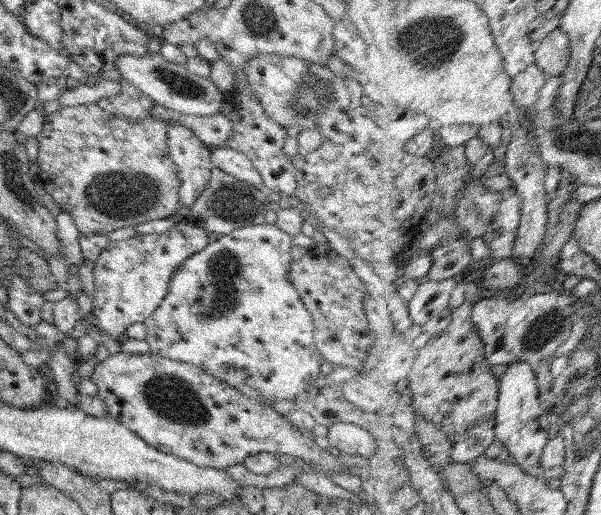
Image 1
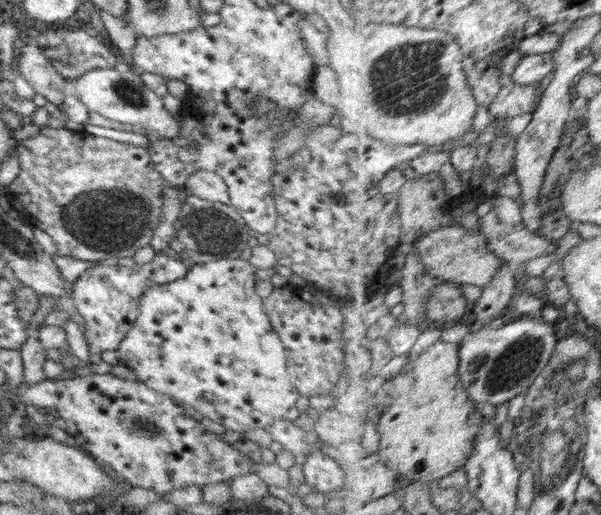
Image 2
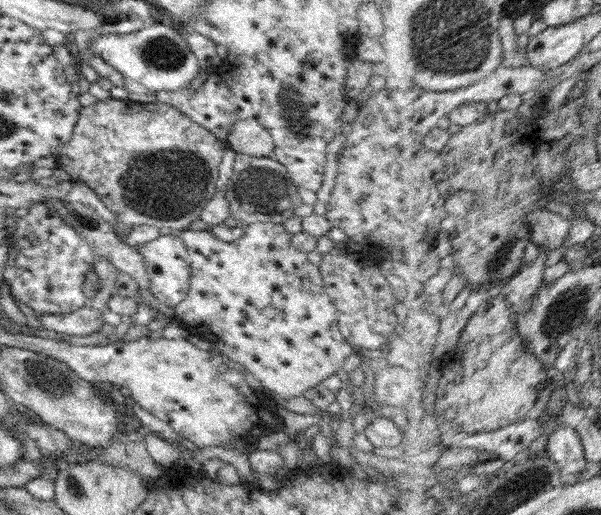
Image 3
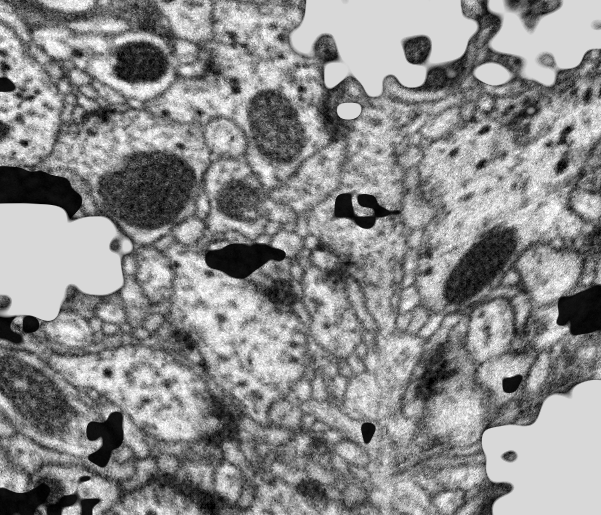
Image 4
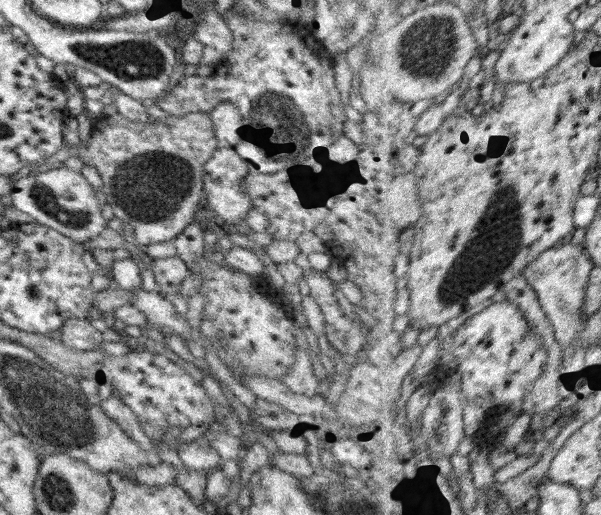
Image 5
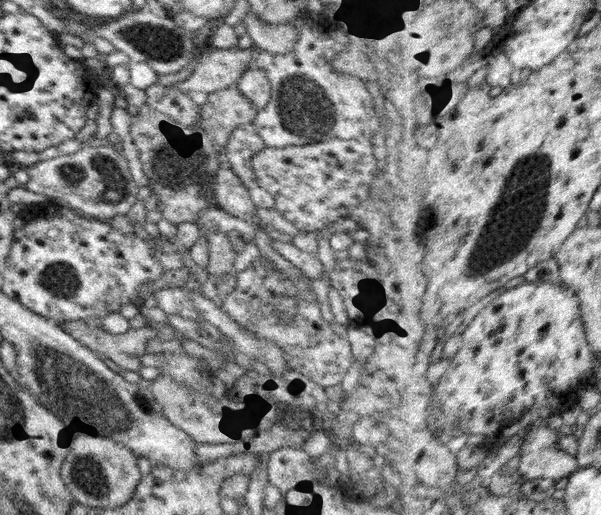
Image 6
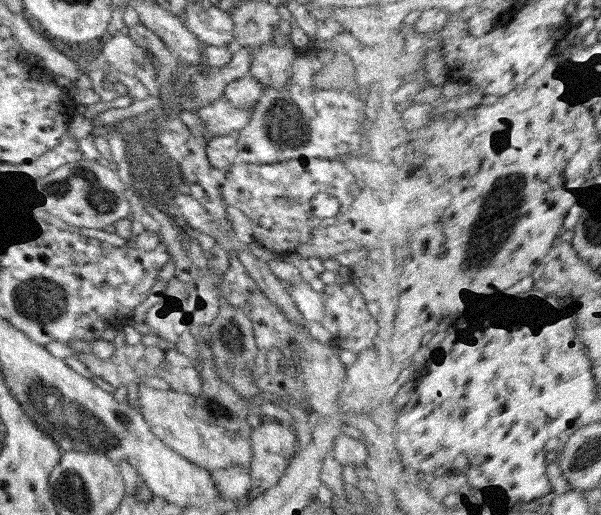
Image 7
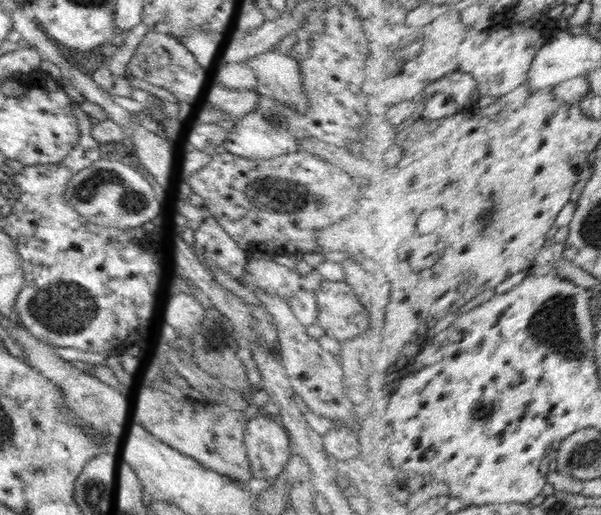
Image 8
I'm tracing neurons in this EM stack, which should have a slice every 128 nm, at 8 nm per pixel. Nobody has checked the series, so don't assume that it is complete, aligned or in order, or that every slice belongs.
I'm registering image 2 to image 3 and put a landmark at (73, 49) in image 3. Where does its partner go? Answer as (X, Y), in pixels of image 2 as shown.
(30, 79)

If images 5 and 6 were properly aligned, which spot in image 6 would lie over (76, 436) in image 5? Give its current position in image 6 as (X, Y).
(99, 418)

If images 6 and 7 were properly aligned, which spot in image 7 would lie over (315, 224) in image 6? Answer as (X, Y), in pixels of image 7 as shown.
(292, 242)

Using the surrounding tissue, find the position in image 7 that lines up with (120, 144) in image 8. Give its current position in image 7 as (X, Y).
(103, 139)

